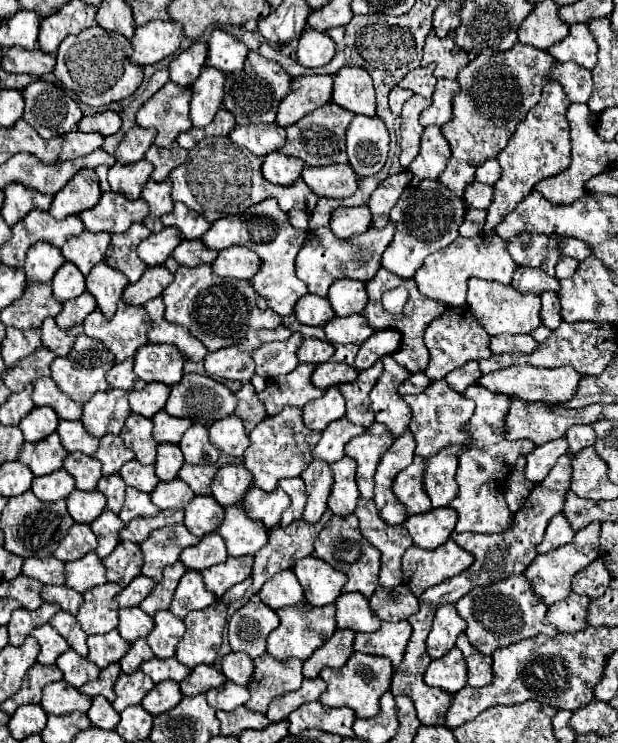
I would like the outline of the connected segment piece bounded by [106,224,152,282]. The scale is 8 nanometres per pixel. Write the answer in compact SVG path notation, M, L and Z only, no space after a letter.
M132 224L132 228L128 228L128 232L122 232L120 236L112 236L112 242L108 246L110 252L106 256L106 262L112 268L126 274L126 278L130 282L140 280L142 272L146 270L146 264L138 258L136 248L150 234L152 232L144 224Z

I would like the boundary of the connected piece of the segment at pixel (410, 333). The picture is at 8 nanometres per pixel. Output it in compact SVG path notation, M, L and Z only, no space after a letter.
M412 278L404 282L410 292L410 298L404 310L404 318L396 322L396 330L400 330L402 334L402 344L392 354L392 358L410 372L422 372L428 364L428 348L424 346L424 332L436 316L442 316L446 306L440 304L438 300L422 296Z

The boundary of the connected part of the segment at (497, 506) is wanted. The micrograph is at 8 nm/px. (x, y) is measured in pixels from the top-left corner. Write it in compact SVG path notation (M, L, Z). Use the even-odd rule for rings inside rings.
M468 386L464 392L466 398L476 402L476 410L472 418L466 422L464 430L470 434L470 440L460 452L458 452L458 496L450 502L450 506L458 512L458 524L456 532L504 532L512 526L512 512L506 506L504 500L504 488L506 480L516 464L516 458L522 454L530 454L536 446L526 440L508 442L504 438L504 418L508 414L510 398L498 392L490 392L484 386Z

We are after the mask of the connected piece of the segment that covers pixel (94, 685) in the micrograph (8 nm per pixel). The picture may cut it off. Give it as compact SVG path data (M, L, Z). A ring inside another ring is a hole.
M116 662L116 664L110 664L108 668L104 668L104 670L100 672L100 676L98 676L94 682L84 684L84 686L80 688L80 692L86 694L88 698L102 694L104 698L108 698L108 702L112 702L112 700L114 700L114 682L116 682L116 678L120 676L120 672L122 672L122 670L120 670L120 664L118 664L118 662Z

